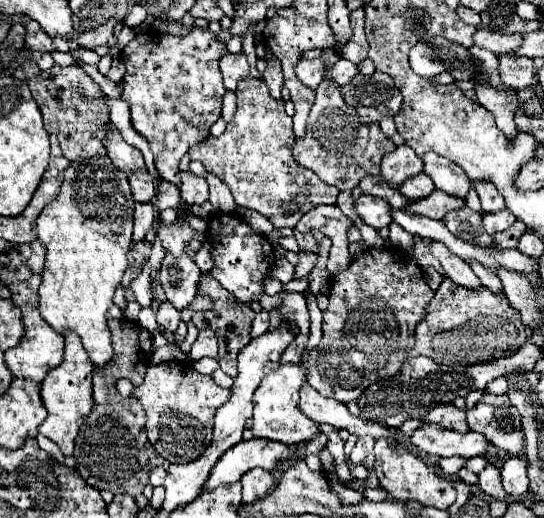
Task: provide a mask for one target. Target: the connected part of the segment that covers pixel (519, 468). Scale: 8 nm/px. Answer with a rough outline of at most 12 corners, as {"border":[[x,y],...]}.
{"border":[[510,457],[502,467],[506,493],[516,499],[528,491],[526,461]]}

